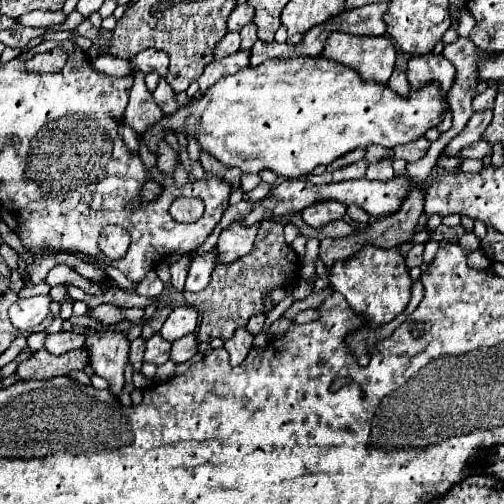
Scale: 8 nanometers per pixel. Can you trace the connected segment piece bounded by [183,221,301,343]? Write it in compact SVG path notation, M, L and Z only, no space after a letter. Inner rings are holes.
M263 221L255 237L251 253L243 255L235 263L221 263L211 273L209 285L199 293L183 293L185 305L199 313L197 339L201 343L211 343L215 337L229 339L239 327L247 327L253 315L265 313L263 297L271 295L273 289L293 289L299 283L299 255L287 245L283 237L281 221Z

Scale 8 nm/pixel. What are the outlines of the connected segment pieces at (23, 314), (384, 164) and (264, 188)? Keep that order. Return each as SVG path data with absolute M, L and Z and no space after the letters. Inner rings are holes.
M35 295L29 299L19 299L17 303L9 307L9 319L21 331L35 329L49 315L51 303L53 299L49 295Z
M383 159L383 161L377 161L377 163L371 163L369 169L367 169L367 179L375 179L375 181L389 181L393 179L393 167L391 167L391 161L389 159Z
M261 182L255 189L247 193L249 200L252 203L263 200L271 191L271 185Z

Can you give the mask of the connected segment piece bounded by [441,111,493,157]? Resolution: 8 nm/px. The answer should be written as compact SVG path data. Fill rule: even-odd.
M483 111L483 113L473 113L473 117L469 119L469 123L465 125L465 129L443 149L441 157L459 157L459 151L475 141L481 139L481 135L485 133L487 125L491 123L493 113L491 111Z

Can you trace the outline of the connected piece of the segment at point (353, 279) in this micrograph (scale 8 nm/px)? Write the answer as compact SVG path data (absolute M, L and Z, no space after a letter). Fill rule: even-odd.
M369 245L355 253L351 259L339 261L331 267L329 287L341 293L347 299L349 307L357 315L365 317L365 323L371 329L377 329L393 321L407 307L411 277L409 269L405 267L405 259L397 249L379 249Z

